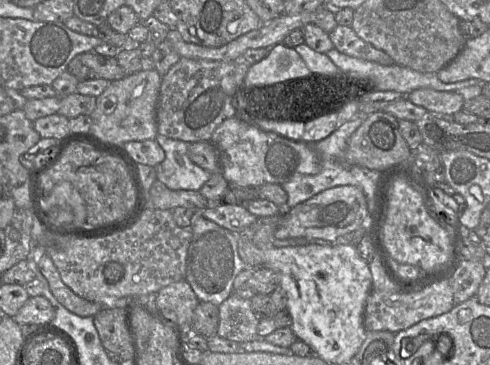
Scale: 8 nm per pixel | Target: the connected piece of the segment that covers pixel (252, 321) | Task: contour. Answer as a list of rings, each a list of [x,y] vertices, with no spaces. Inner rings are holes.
[[[232,293],[218,306],[218,311],[218,336],[237,343],[264,339],[259,338],[257,326],[260,319],[252,310],[250,300]]]

